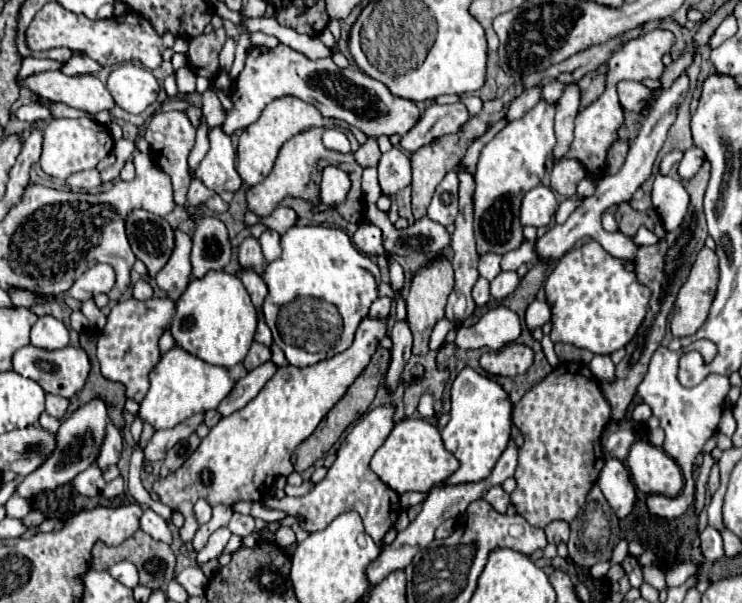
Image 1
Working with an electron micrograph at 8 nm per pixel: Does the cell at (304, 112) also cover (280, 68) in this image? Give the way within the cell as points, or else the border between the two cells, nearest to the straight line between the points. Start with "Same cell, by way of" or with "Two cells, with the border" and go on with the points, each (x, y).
Two cells, with the border (243, 130), (260, 118), (262, 111), (268, 103), (285, 96), (294, 96), (303, 99), (306, 103), (315, 105), (320, 110), (320, 113), (330, 120)

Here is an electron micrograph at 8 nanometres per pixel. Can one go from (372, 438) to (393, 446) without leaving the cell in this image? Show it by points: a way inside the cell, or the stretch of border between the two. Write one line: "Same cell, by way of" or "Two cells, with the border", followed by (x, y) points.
Two cells, with the border (395, 424), (384, 444), (374, 453), (369, 466), (382, 483), (385, 483), (399, 494)

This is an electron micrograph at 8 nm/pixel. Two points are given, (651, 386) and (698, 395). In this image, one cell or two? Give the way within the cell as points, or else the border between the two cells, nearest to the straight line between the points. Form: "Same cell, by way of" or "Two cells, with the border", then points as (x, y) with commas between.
Same cell, by way of (660, 388)

